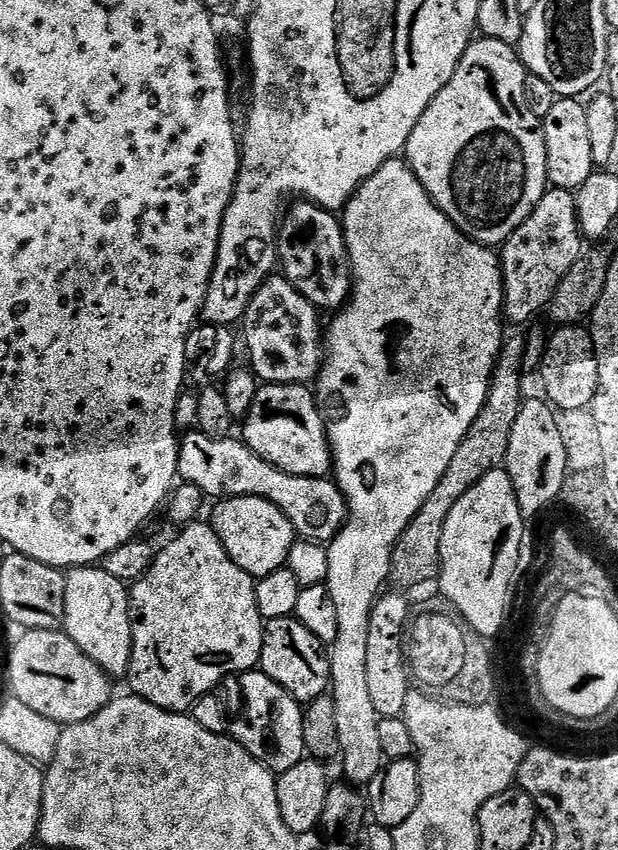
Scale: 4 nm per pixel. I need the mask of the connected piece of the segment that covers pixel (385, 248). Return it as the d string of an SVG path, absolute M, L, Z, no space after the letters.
M393 158L387 160L369 180L357 188L352 199L342 209L342 227L344 229L344 248L348 252L348 267L354 279L350 284L350 295L342 308L335 313L332 325L326 328L326 355L322 360L322 367L314 380L314 399L316 410L320 413L320 419L324 422L324 435L331 453L331 467L334 469L334 483L344 496L346 519L343 528L332 537L327 545L328 554L328 577L326 589L336 615L336 637L330 645L328 657L328 674L330 677L330 695L335 701L337 734L340 739L340 751L344 764L348 768L356 768L364 764L376 752L377 737L373 735L374 728L371 724L364 724L360 715L363 714L367 703L361 699L364 684L361 671L356 670L356 664L363 661L366 653L365 645L360 643L360 630L366 627L371 619L372 606L376 603L380 590L378 584L382 578L389 577L392 547L396 540L407 528L419 508L431 494L441 474L455 453L465 434L470 430L471 424L478 418L479 412L486 402L489 380L492 379L492 369L496 363L496 357L500 352L502 333L500 334L500 320L496 317L496 291L502 288L502 276L498 271L498 256L495 251L489 250L485 245L473 244L467 236L463 236L458 229L448 221L445 212L440 211L431 200L428 199L423 188L417 186L416 177L412 169L403 159Z

